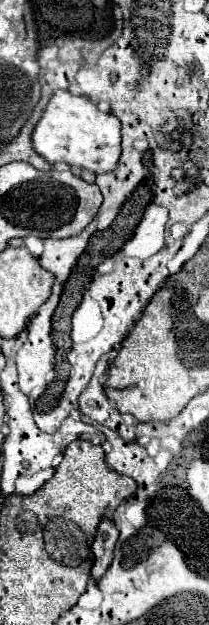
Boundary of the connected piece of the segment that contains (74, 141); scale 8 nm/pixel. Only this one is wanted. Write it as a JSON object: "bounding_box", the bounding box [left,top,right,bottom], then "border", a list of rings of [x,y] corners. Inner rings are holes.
{"bounding_box":[31,90,121,174],"border":[[[55,90],[43,116],[31,132],[33,150],[47,162],[65,162],[69,166],[79,166],[95,174],[111,172],[117,166],[121,154],[121,122],[113,114],[101,112],[89,98],[73,96],[67,90]]]}

